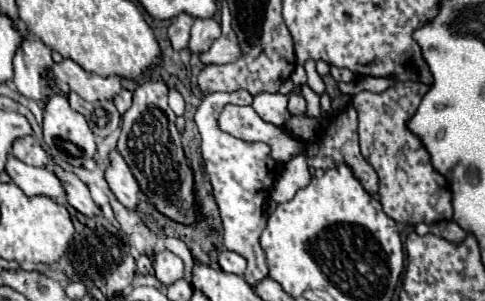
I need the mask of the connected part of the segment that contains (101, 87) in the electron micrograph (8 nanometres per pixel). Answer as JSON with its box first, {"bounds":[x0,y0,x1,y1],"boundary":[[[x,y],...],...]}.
{"bounds":[50,60,122,102],"boundary":[[[72,60],[54,64],[50,70],[50,76],[66,82],[72,92],[76,92],[78,96],[82,96],[88,102],[114,100],[114,96],[118,96],[122,92],[120,76],[96,76],[92,72],[82,70]]]}

